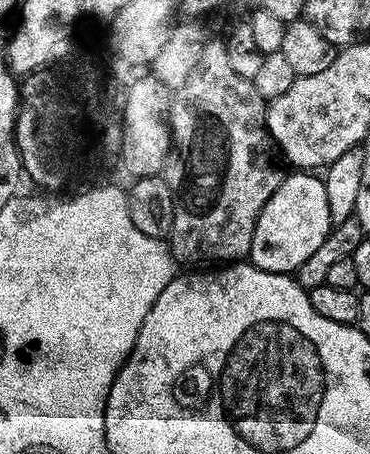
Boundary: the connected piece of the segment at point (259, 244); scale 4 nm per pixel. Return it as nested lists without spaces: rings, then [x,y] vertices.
[[[312,172],[292,173],[296,174],[289,173],[282,180],[282,184],[278,184],[274,196],[270,196],[270,200],[266,200],[266,204],[258,216],[258,224],[254,228],[250,262],[259,270],[291,275],[299,266],[306,264],[306,260],[310,260],[310,256],[314,256],[314,251],[322,245],[322,240],[326,240],[326,236],[334,229],[330,220],[330,204],[326,200],[323,177]]]

